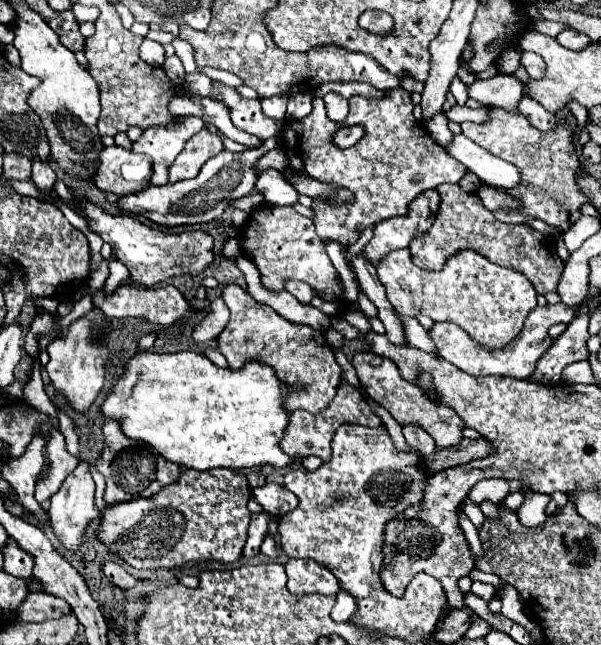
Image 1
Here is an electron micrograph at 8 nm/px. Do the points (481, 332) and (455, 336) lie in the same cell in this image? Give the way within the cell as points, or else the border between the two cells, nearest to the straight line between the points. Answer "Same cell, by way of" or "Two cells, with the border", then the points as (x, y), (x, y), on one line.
Two cells, with the border (435, 323), (449, 322), (457, 324), (485, 351), (500, 351), (502, 348), (508, 347), (508, 344), (511, 344), (512, 340), (515, 340), (521, 331)

